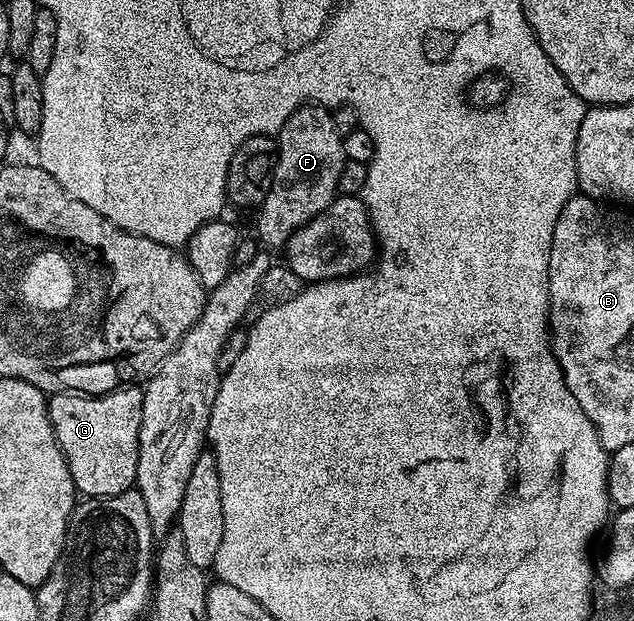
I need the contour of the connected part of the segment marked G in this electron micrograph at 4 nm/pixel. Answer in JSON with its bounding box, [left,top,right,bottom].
[49,385,142,499]

